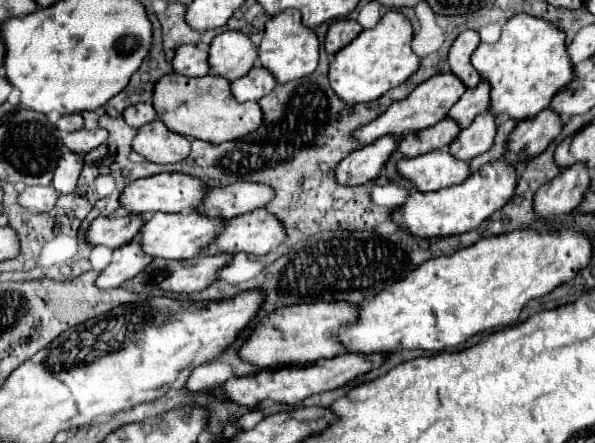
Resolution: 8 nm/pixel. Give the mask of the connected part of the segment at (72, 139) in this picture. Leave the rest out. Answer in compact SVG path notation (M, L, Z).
M80 129L80 131L74 131L74 133L68 133L64 135L62 143L66 149L70 149L72 153L88 153L92 149L96 149L98 145L102 145L104 141L108 139L108 133L104 129L94 129L94 131L86 131L86 129Z

